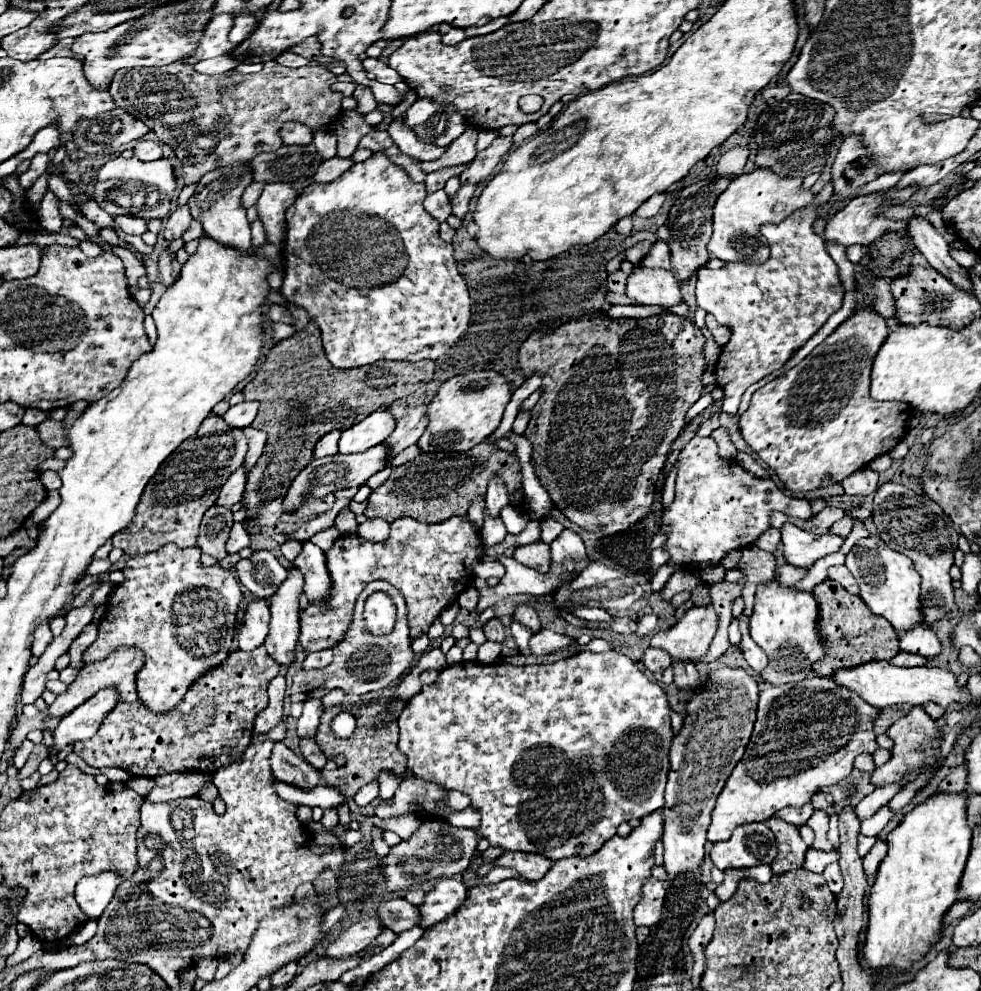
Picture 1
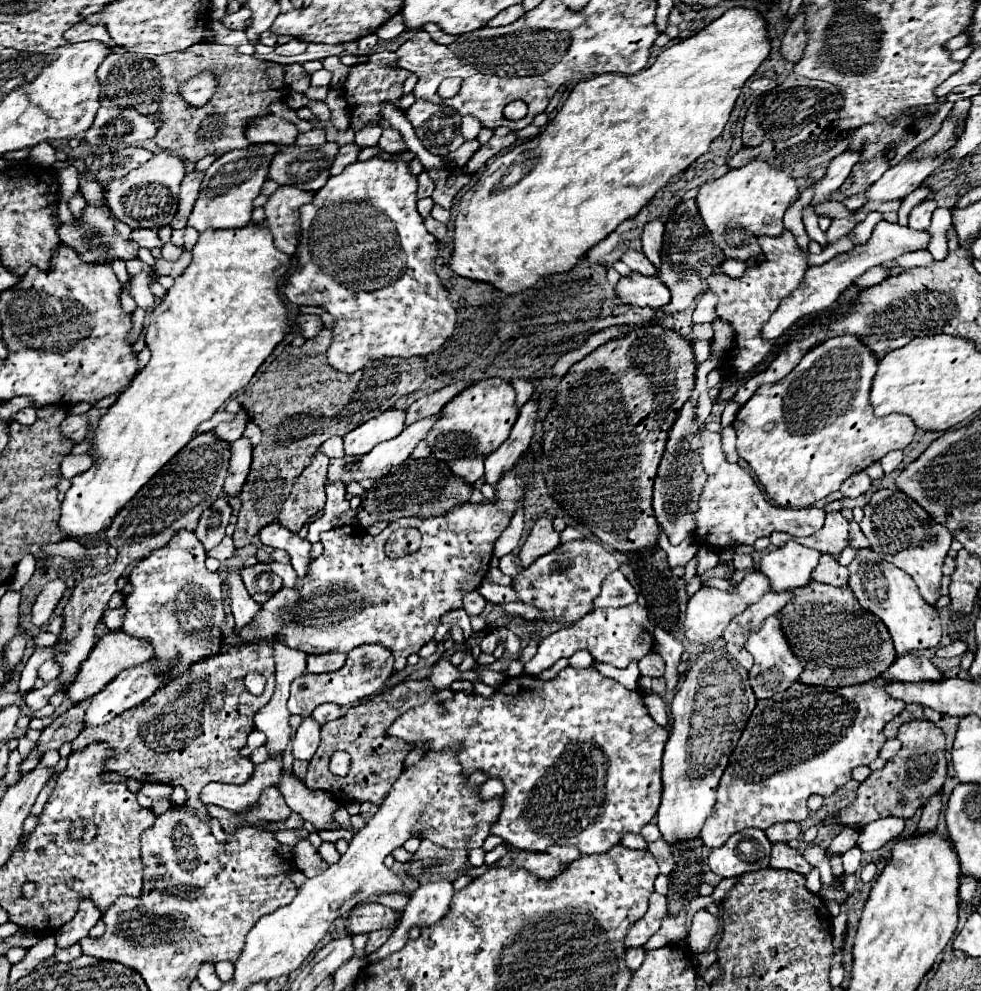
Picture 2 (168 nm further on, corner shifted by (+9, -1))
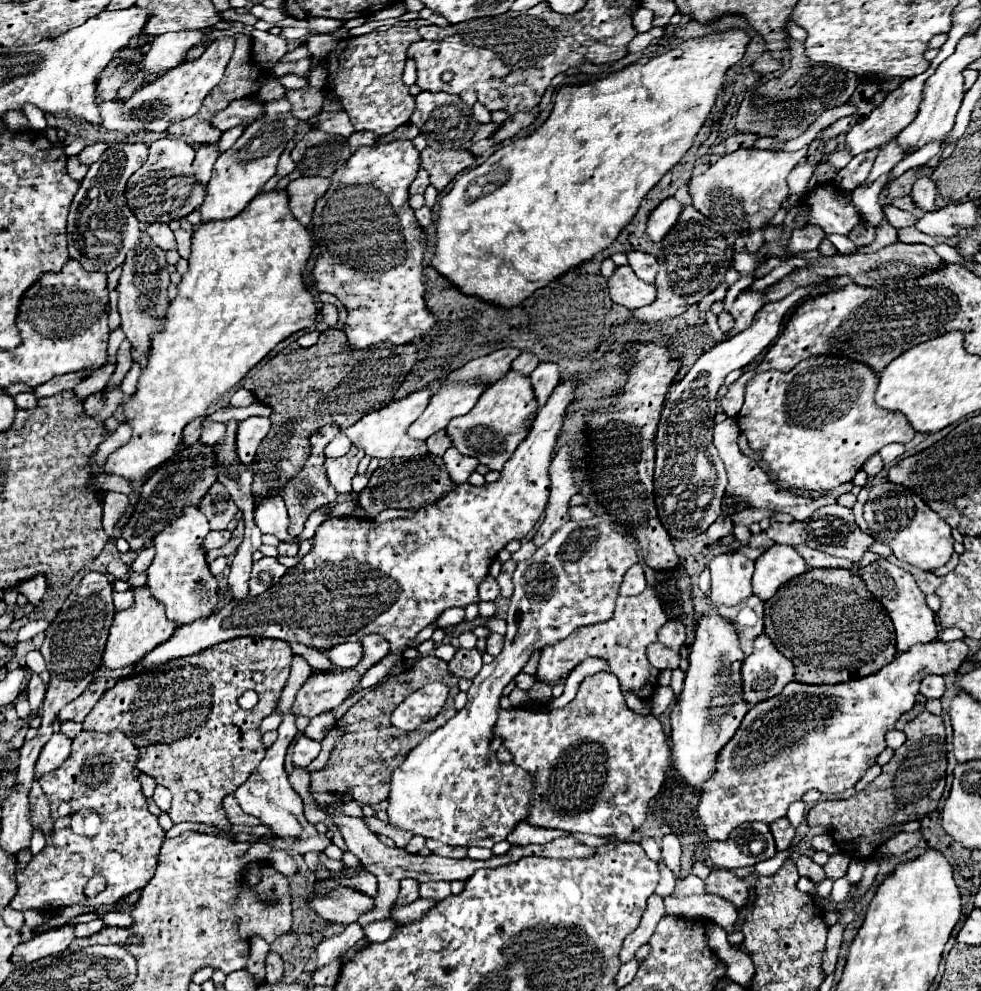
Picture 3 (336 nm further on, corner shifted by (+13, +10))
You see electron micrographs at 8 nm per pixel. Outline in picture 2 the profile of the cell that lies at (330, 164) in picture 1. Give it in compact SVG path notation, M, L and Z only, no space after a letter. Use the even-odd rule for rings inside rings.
M350 143L350 145L340 147L340 153L338 153L336 159L334 159L334 165L332 165L332 169L330 169L330 175L342 173L346 165L350 165L350 163L354 163L354 161L358 159L358 153L360 153L360 151L362 151L362 149L360 149L356 143Z

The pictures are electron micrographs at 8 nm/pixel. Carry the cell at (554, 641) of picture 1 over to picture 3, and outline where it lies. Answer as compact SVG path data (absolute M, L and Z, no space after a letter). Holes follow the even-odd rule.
M646 588L642 594L638 596L618 596L616 600L616 610L612 614L610 620L606 622L598 622L598 624L590 624L590 626L582 626L576 632L572 632L568 638L558 640L556 644L550 644L546 648L542 648L540 652L540 662L538 662L538 678L554 684L558 678L566 676L574 666L578 666L584 658L588 656L600 656L606 658L610 668L608 672L612 672L622 690L632 690L638 698L650 698L654 694L654 686L656 686L656 676L658 670L650 666L650 662L646 660L646 648L648 644L656 642L656 634L660 630L662 624L666 624L666 614L662 610L662 604L654 592L654 588ZM650 682L650 690L642 690L646 684Z

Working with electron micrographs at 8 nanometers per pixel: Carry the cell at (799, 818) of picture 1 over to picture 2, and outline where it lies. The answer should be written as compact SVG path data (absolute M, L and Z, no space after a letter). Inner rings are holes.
M776 823L766 829L766 835L772 843L788 843L792 839L798 839L800 825L798 823Z

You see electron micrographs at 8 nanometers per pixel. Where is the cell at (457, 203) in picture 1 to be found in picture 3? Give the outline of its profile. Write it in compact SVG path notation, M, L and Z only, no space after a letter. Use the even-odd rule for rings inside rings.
M424 148L420 152L420 166L430 174L430 184L442 192L450 180L456 178L456 174L464 172L474 164L474 154L462 148L452 150L432 150Z

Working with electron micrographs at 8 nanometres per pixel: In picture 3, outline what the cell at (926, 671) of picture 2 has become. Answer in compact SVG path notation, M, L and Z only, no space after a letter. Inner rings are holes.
M926 674L920 682L920 692L926 698L940 698L944 694L944 680L938 674Z

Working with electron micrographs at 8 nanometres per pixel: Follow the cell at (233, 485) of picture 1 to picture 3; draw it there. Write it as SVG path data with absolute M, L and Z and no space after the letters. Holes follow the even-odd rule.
M252 418L252 420L242 420L238 422L236 430L236 456L242 464L250 464L260 440L268 434L270 430L270 420L264 418Z

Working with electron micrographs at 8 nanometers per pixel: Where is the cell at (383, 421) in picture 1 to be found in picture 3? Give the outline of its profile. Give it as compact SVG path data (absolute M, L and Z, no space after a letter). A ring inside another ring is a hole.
M424 388L424 390L418 390L418 392L414 392L414 394L410 394L402 400L390 402L388 406L384 406L380 410L364 414L356 424L346 428L344 434L352 440L352 444L356 448L362 448L368 456L374 456L374 458L416 458L416 456L424 456L424 454L428 454L424 440L408 438L406 428L420 416L420 412L426 408L430 396L432 396L432 390Z

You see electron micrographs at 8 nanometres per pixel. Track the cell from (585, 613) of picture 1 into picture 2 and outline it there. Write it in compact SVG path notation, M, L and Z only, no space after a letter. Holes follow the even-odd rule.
M482 581L478 593L482 593L490 603L508 603L508 601L518 601L516 591L512 587L502 587L492 581Z

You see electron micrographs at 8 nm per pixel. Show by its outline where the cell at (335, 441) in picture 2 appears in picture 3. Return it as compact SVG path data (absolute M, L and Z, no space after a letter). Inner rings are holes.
M338 432L336 436L334 436L334 440L326 446L326 456L330 458L330 456L344 456L348 450L350 450L350 440L346 438L346 434L344 432Z

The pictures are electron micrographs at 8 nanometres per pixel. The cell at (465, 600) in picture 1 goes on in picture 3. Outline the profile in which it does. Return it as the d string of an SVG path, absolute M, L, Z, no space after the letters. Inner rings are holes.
M486 576L482 584L478 586L478 598L480 600L496 600L498 598L498 584L494 578Z

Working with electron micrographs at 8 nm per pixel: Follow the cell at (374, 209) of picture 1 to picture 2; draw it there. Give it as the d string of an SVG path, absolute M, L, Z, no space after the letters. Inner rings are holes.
M380 157L356 161L314 195L314 201L300 207L302 241L298 245L298 271L288 279L284 295L298 305L316 305L334 317L334 337L326 353L328 363L342 371L354 373L368 361L382 357L424 357L454 333L456 311L434 273L438 243L424 227L416 211L418 177L412 175L404 161L384 161Z

